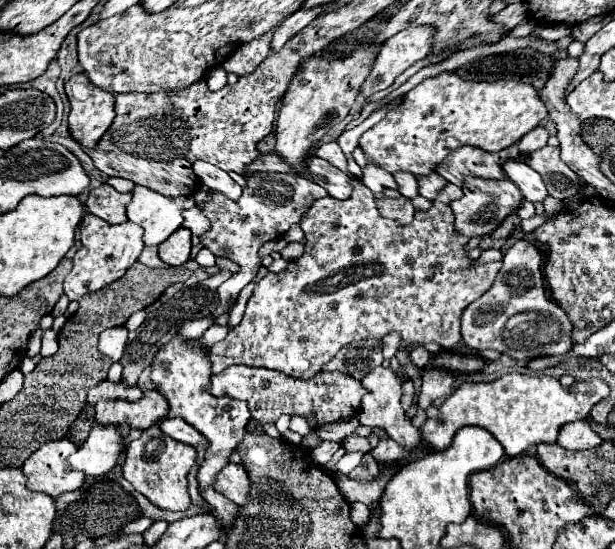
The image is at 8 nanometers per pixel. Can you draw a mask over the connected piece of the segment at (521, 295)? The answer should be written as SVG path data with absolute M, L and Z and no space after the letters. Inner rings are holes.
M518 239L504 255L502 269L498 271L492 287L468 305L462 313L462 339L470 349L484 351L496 349L512 359L530 361L542 355L568 353L572 349L572 323L568 315L546 297L544 277L542 277L542 257L540 251L526 239ZM524 311L546 313L546 323L506 323L510 317Z

